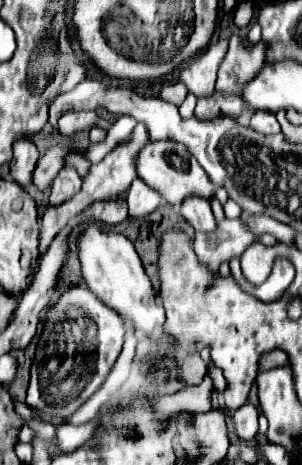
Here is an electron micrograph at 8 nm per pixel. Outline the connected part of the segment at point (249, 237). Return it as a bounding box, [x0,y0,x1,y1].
[194,218,258,274]

